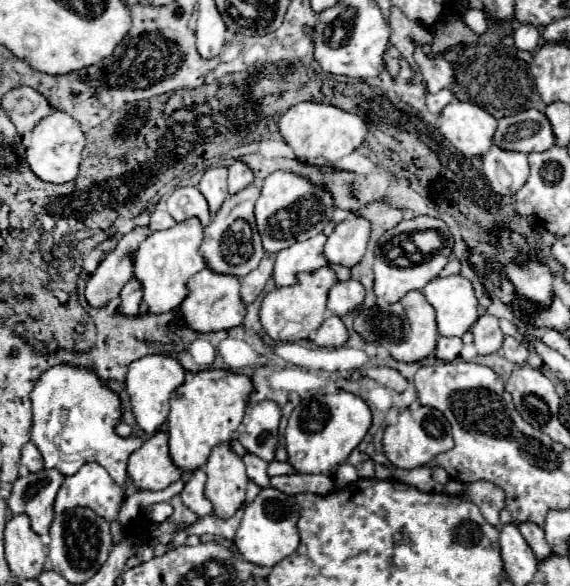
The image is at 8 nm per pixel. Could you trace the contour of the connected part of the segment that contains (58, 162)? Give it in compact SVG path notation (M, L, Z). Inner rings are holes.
M54 110L34 126L30 136L30 146L26 150L26 162L30 164L32 172L46 182L54 182L54 184L70 182L78 174L78 164L84 146L86 146L86 136L76 124L76 120L62 110Z

